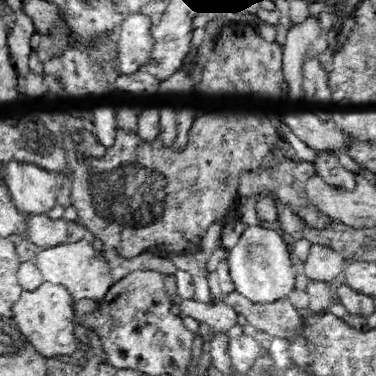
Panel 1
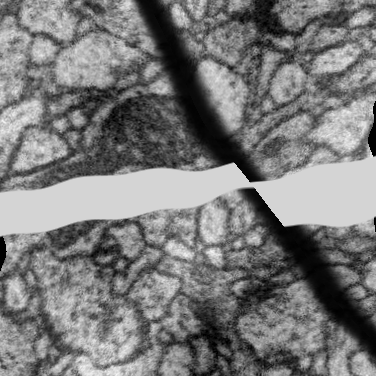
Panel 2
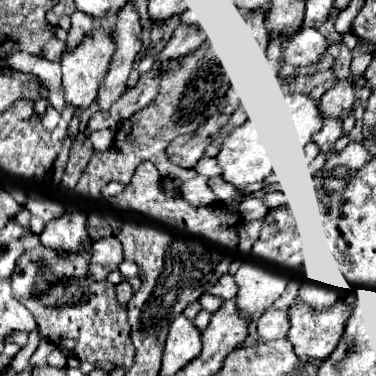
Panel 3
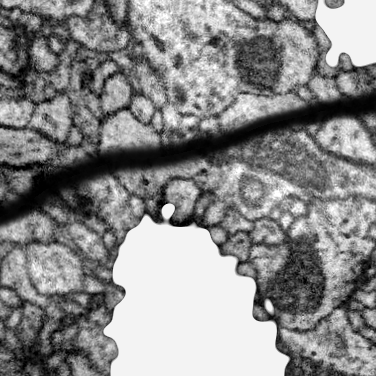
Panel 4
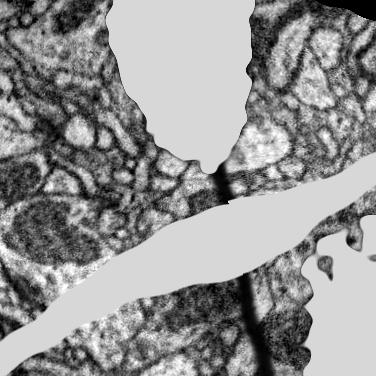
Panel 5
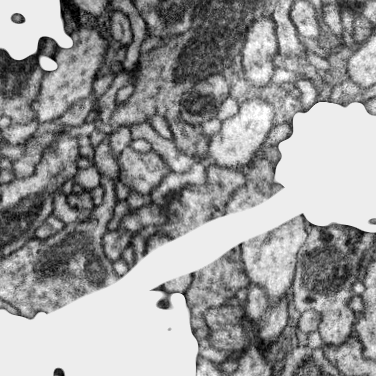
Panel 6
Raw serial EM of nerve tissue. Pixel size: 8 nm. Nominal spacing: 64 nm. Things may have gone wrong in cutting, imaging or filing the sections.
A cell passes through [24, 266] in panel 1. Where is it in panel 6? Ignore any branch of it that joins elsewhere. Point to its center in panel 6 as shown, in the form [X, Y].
[310, 322]

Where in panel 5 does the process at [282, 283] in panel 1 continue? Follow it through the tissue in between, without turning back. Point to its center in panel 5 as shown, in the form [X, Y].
[263, 145]

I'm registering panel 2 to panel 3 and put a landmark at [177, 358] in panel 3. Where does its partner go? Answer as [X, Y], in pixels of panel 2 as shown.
[21, 159]

